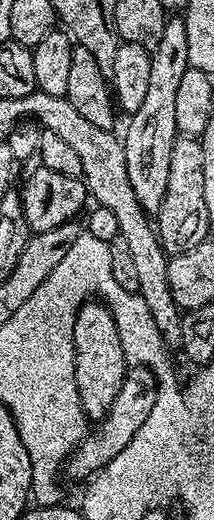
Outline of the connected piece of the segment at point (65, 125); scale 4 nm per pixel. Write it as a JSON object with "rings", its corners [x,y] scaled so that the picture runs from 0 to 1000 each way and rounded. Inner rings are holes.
{"rings":[[[201,177],[131,181],[131,188],[75,188],[84,208],[103,208],[126,227],[187,225],[187,237],[220,254],[252,254],[374,302],[383,329],[411,340],[411,362],[430,371],[430,385],[463,400],[523,404],[570,437],[561,452],[579,465],[598,465],[598,481],[617,481],[636,504],[636,535],[654,535],[640,567],[692,581],[692,596],[710,596],[710,615],[748,635],[757,654],[780,671],[813,673],[850,658],[855,594],[804,573],[804,558],[785,550],[785,512],[794,510],[776,483],[757,479],[757,465],[738,460],[738,440],[724,425],[636,388],[636,371],[617,365],[617,350],[598,338],[598,312],[589,310],[589,281],[565,267],[551,269],[509,246],[430,242],[318,196],[304,185],[248,185]],[[196,215],[196,223],[187,221]]]}

